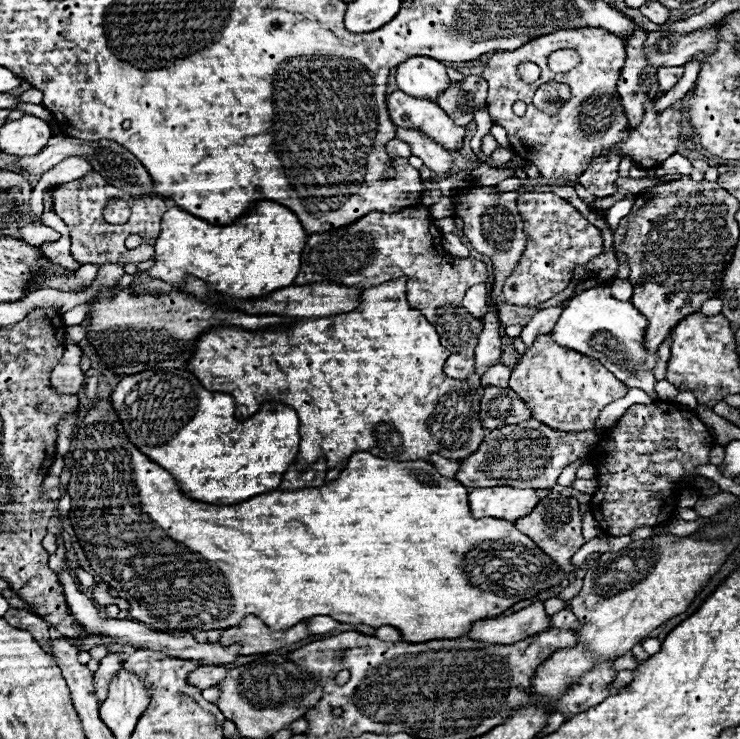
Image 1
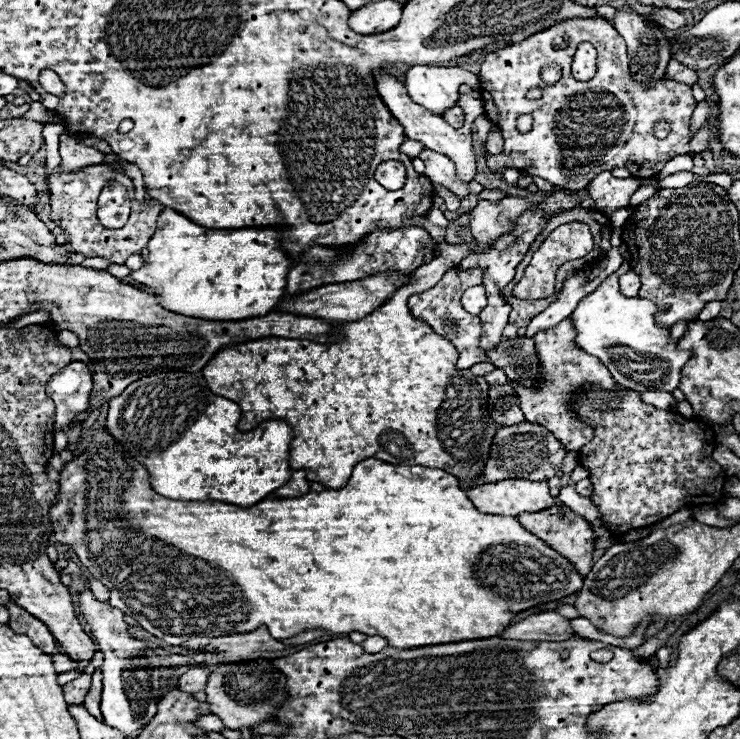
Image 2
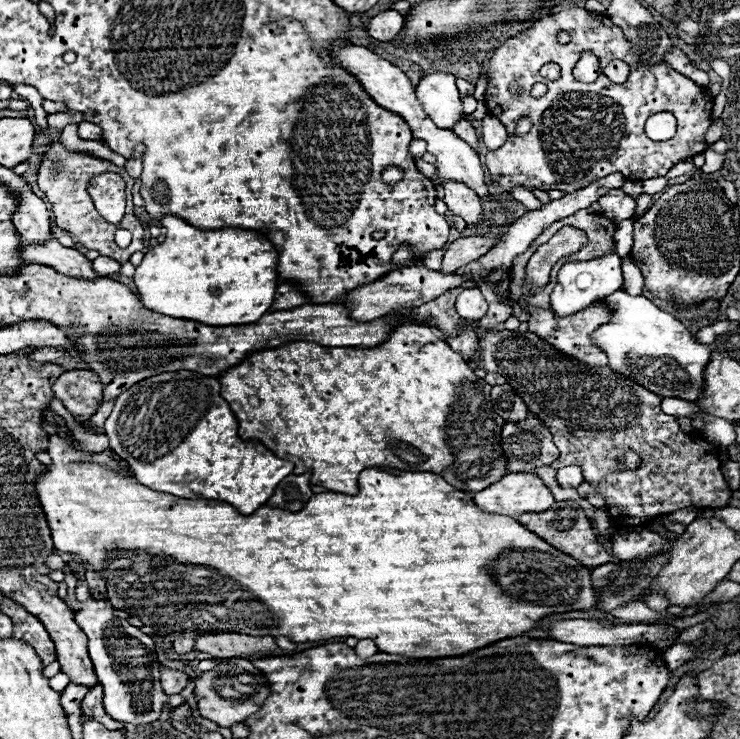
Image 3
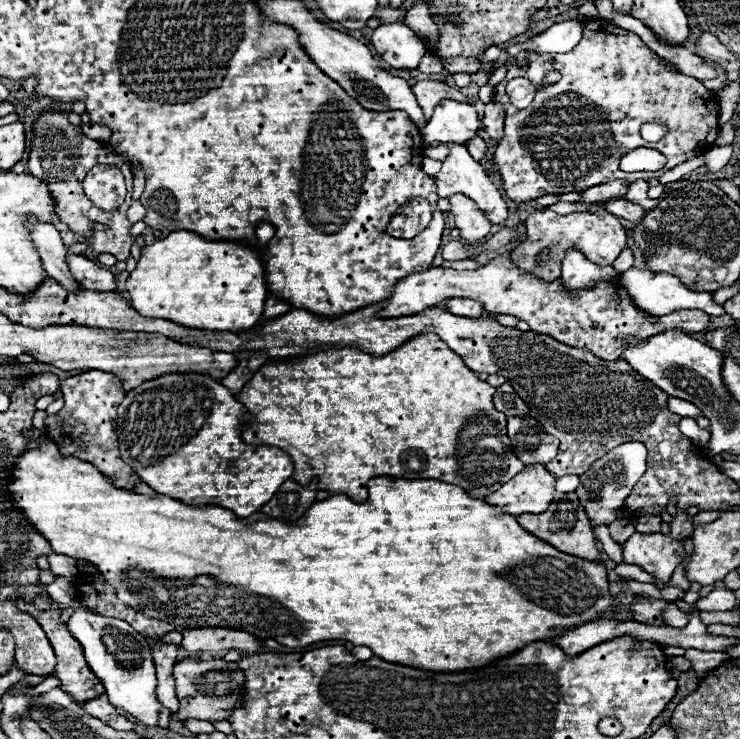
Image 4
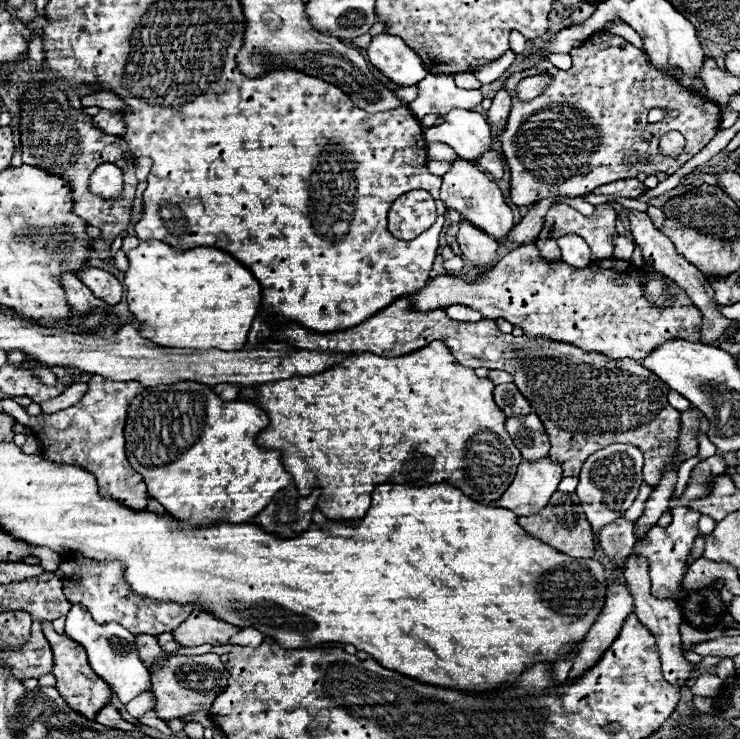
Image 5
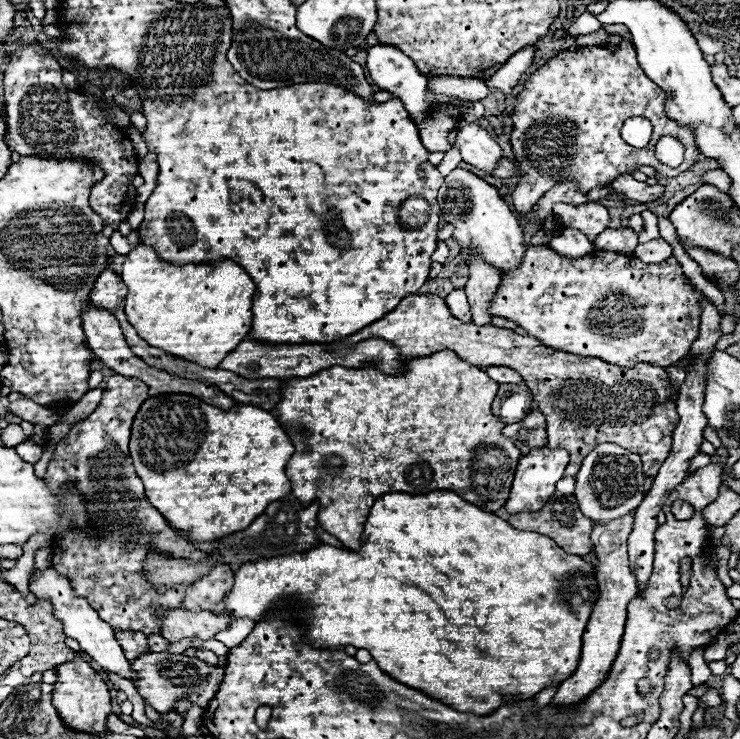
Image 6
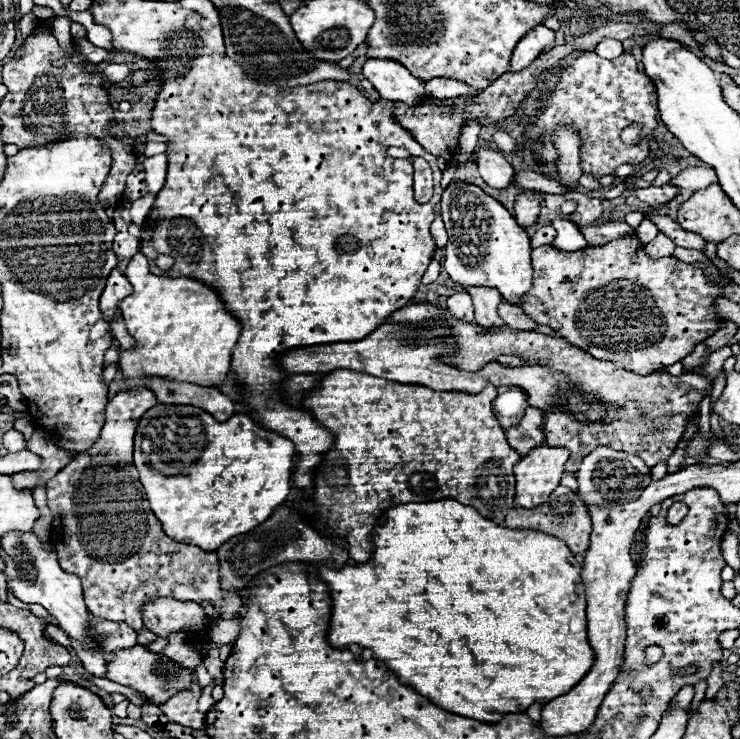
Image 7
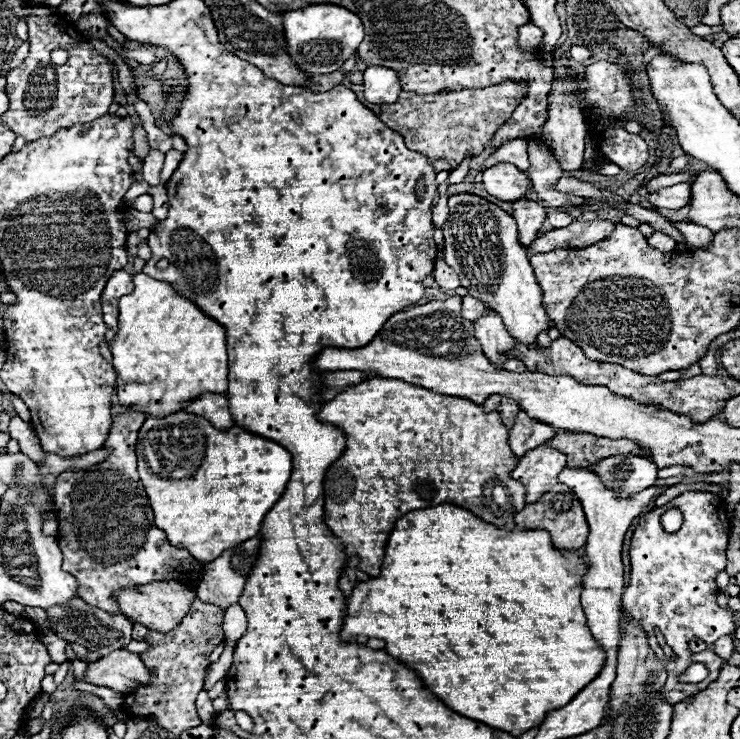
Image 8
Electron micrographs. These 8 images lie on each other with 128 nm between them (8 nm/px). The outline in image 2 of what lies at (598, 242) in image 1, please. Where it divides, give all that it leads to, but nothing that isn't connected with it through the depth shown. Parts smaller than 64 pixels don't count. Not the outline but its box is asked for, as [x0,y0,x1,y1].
[512,222,594,300]

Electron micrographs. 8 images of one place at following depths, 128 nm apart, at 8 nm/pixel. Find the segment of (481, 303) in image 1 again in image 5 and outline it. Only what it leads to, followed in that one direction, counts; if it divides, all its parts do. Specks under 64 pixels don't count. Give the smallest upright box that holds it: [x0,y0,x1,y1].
[446,304,482,322]

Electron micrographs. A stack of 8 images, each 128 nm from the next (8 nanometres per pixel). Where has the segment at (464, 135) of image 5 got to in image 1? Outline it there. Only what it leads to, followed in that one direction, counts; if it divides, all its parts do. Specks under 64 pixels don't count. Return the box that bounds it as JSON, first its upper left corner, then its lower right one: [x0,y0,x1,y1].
[396,56,450,100]

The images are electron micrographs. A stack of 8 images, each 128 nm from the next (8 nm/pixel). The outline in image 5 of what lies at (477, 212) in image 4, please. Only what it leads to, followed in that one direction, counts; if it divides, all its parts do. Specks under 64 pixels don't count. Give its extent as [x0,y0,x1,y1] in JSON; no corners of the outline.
[456,220,498,268]

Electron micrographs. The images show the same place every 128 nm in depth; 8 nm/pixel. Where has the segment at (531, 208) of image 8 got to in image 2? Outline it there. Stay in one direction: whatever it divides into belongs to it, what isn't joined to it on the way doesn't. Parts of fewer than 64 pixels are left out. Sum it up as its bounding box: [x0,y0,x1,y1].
[480,18,696,192]

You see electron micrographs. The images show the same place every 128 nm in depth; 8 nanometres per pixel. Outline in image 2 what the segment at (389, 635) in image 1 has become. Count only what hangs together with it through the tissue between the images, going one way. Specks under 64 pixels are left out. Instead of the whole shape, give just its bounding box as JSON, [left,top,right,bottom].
[362,636,388,652]

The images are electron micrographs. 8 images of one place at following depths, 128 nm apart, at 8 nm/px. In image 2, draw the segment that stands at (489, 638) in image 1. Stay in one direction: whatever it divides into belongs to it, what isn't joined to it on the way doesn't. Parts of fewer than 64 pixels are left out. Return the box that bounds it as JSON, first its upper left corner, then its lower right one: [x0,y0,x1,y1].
[498,612,574,640]

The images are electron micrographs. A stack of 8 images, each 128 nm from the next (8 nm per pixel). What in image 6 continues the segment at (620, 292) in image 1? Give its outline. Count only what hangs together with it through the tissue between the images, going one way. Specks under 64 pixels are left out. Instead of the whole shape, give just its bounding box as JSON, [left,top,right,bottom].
[594,228,638,254]

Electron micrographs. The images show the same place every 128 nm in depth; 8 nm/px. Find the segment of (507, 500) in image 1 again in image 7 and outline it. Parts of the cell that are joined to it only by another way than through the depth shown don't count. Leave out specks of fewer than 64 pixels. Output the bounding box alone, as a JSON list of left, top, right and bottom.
[516,446,570,508]

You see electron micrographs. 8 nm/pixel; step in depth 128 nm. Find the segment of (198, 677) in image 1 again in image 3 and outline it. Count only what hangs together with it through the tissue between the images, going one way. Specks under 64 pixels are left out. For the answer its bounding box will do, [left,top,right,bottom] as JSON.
[160,670,192,696]

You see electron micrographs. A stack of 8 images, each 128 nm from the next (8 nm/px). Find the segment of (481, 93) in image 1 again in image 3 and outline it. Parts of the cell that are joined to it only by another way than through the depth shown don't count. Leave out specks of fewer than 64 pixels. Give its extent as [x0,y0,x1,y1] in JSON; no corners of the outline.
[452,120,478,148]

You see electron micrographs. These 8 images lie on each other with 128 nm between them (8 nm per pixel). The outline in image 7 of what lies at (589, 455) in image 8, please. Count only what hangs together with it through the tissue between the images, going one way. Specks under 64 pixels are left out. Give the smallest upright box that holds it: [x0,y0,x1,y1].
[384,302,710,474]

